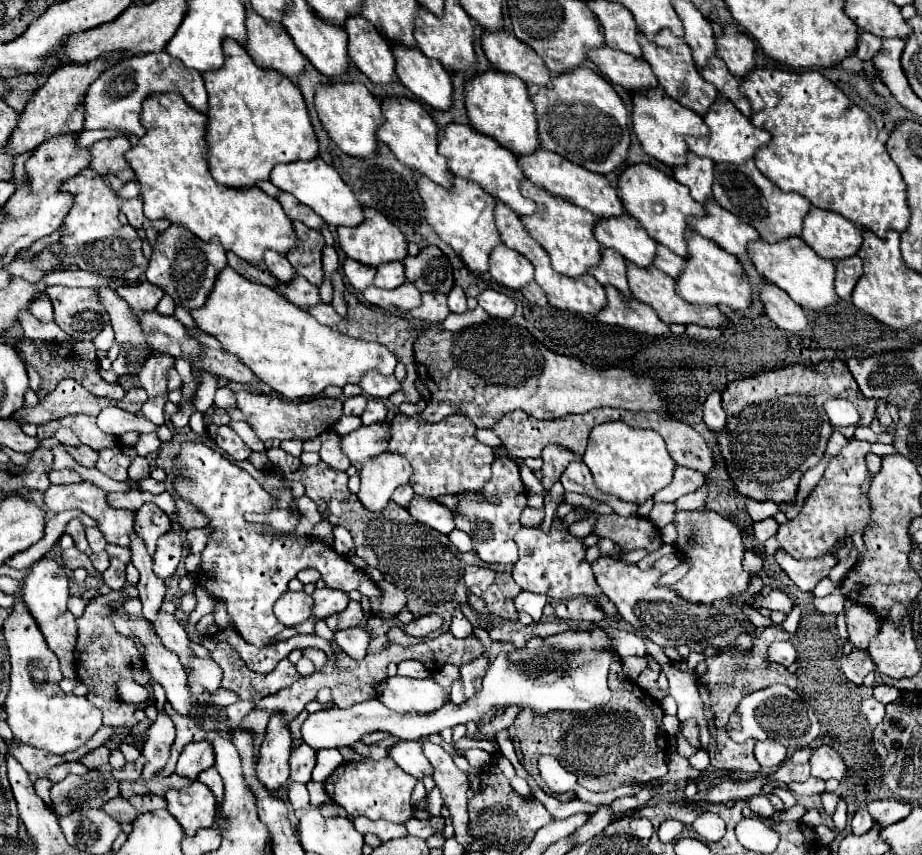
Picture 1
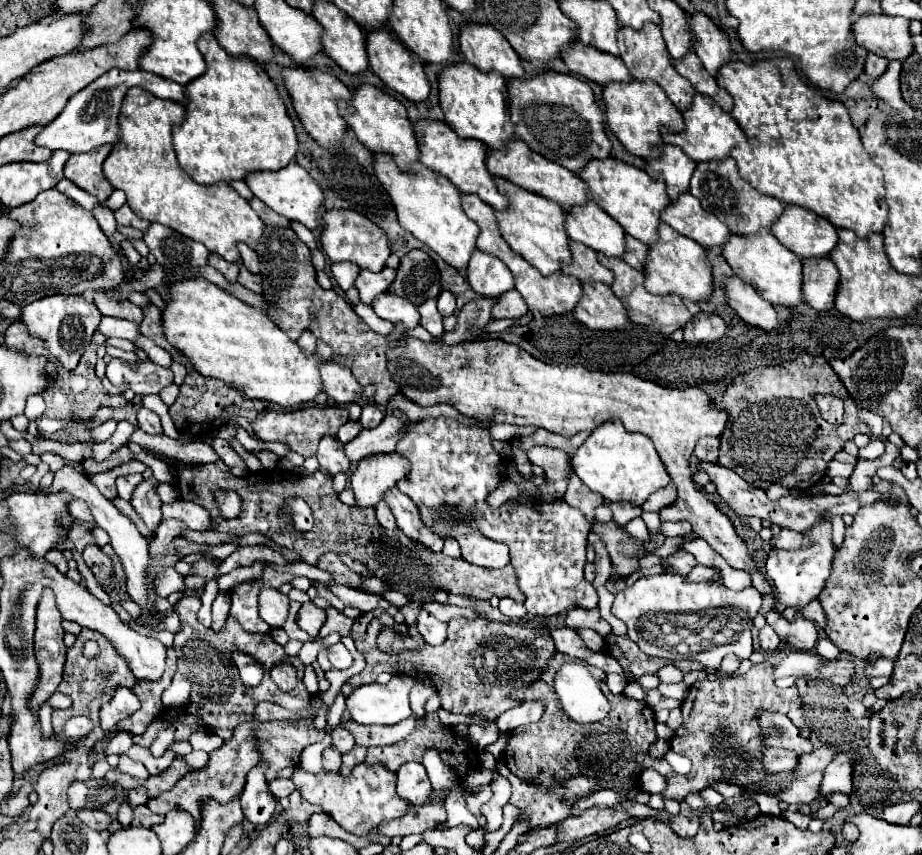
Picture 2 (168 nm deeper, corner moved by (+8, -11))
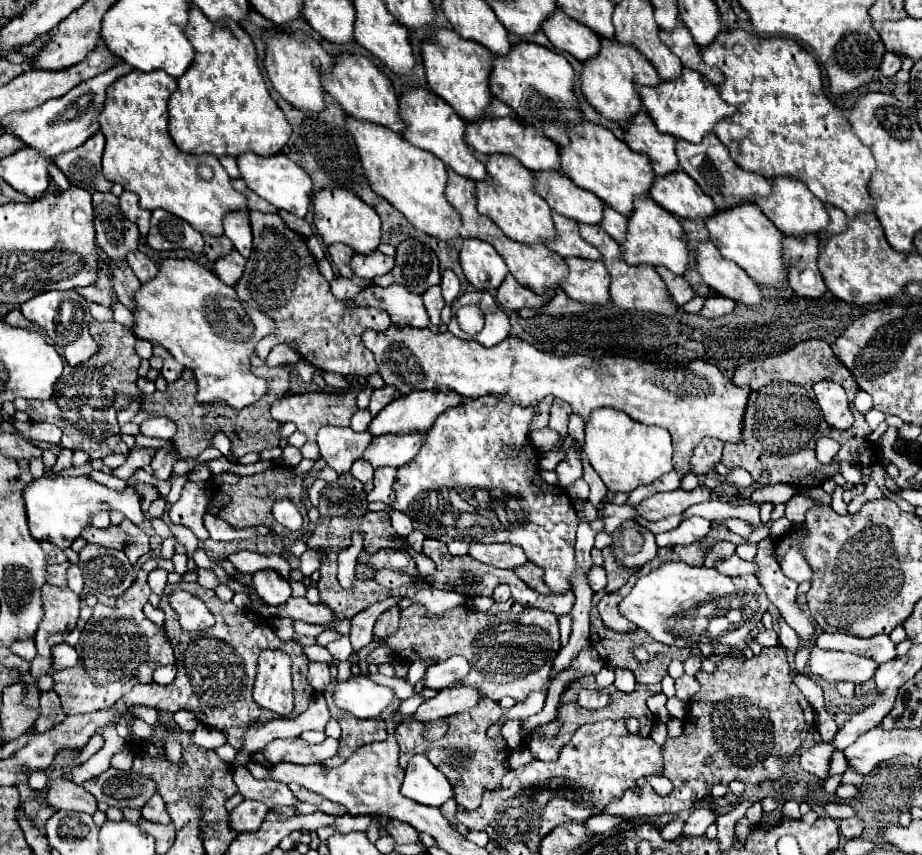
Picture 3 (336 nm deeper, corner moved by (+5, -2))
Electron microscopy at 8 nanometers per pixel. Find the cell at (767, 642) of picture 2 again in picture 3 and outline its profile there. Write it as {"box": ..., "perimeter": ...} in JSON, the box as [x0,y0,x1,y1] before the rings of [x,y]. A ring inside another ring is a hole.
{"box":[755,629,779,647],"perimeter":[[[771,629],[771,631],[761,631],[761,633],[757,633],[755,641],[757,641],[761,647],[775,647],[779,639],[777,639],[777,633]]]}

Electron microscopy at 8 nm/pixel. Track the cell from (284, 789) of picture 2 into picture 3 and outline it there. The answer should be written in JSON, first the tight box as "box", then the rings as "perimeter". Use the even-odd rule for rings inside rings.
{"box":[235,767,299,809],"perimeter":[[[245,767],[235,769],[235,785],[245,799],[263,801],[265,805],[269,805],[269,809],[279,805],[293,807],[295,803],[299,803],[299,799],[289,791],[285,783],[277,783],[271,779],[255,779]]]}

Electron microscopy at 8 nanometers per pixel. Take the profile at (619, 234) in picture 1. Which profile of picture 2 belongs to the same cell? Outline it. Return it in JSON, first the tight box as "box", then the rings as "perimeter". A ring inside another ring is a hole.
{"box":[566,202,626,258],"perimeter":[[[596,202],[572,208],[566,214],[566,232],[574,242],[604,256],[622,258],[626,252],[626,232]]]}

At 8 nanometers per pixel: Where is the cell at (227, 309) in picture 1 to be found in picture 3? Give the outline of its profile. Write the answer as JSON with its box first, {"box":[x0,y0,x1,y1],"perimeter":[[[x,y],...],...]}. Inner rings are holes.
{"box":[131,259,275,409],"perimeter":[[[163,259],[159,263],[157,275],[151,281],[141,283],[141,287],[135,291],[135,309],[131,313],[135,317],[131,331],[137,339],[147,339],[151,343],[165,347],[175,357],[177,363],[181,363],[183,367],[195,373],[199,383],[199,391],[197,391],[199,405],[219,403],[219,405],[229,405],[233,409],[243,409],[265,395],[267,383],[265,379],[255,377],[251,373],[249,357],[255,355],[257,341],[275,331],[275,323],[267,315],[259,313],[257,309],[243,305],[235,289],[225,285],[207,267],[191,259]]]}

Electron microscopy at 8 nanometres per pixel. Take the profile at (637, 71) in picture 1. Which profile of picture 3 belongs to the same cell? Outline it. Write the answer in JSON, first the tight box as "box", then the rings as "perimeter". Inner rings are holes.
{"box":[541,9,601,61],"perimeter":[[[561,9],[551,13],[547,23],[543,23],[541,31],[555,45],[555,49],[567,51],[579,61],[585,61],[585,59],[597,55],[597,51],[601,47],[599,37],[589,27],[567,17],[567,13],[563,13]]]}

